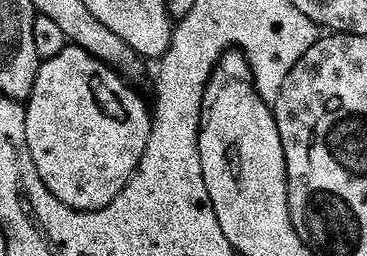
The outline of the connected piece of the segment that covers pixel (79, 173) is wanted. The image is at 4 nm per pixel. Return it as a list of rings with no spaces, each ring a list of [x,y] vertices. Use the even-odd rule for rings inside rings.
[[[67,43],[57,55],[47,60],[40,60],[39,70],[35,76],[35,82],[31,88],[30,97],[26,98],[24,111],[24,131],[25,143],[27,144],[29,155],[33,159],[33,167],[37,171],[37,175],[42,177],[43,186],[52,193],[61,203],[65,203],[71,209],[80,209],[81,211],[95,210],[105,207],[115,196],[127,186],[127,181],[135,174],[139,167],[141,155],[145,152],[145,143],[149,139],[149,131],[151,130],[152,110],[143,102],[143,97],[128,83],[122,76],[118,77],[116,70],[108,65],[106,61],[97,60],[89,51],[85,51],[80,45],[72,45]]]

